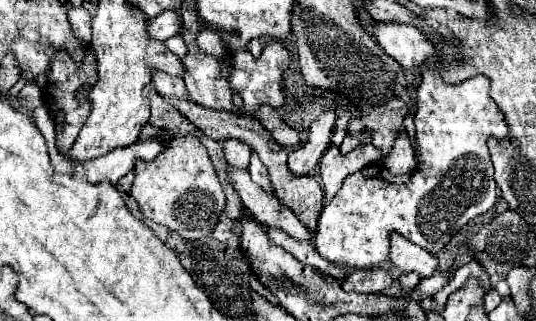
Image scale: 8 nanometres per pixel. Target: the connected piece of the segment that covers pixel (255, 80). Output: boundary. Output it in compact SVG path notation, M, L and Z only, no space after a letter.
M270 42L264 46L262 56L254 60L254 56L248 50L230 52L230 64L232 64L232 76L230 76L230 88L238 92L244 100L244 112L254 114L260 106L272 106L282 108L284 106L284 94L282 94L282 76L290 64L290 54L280 42Z

